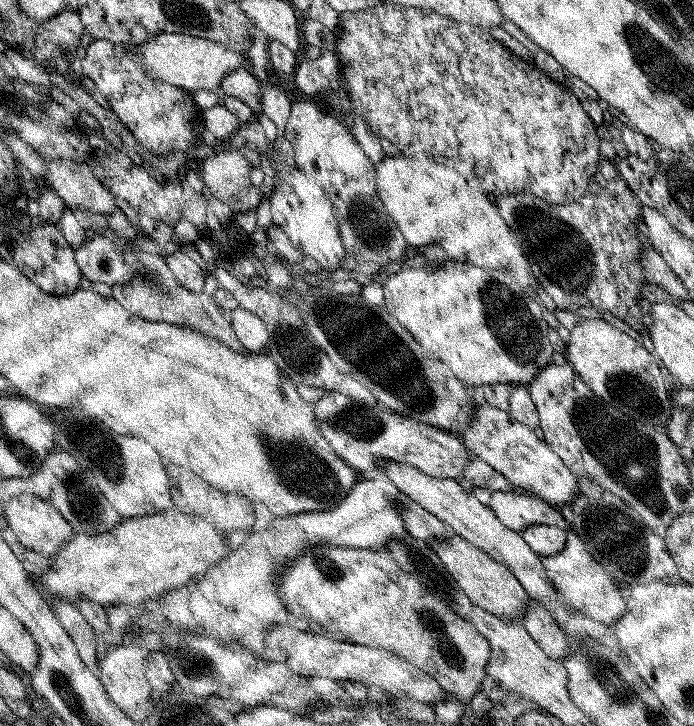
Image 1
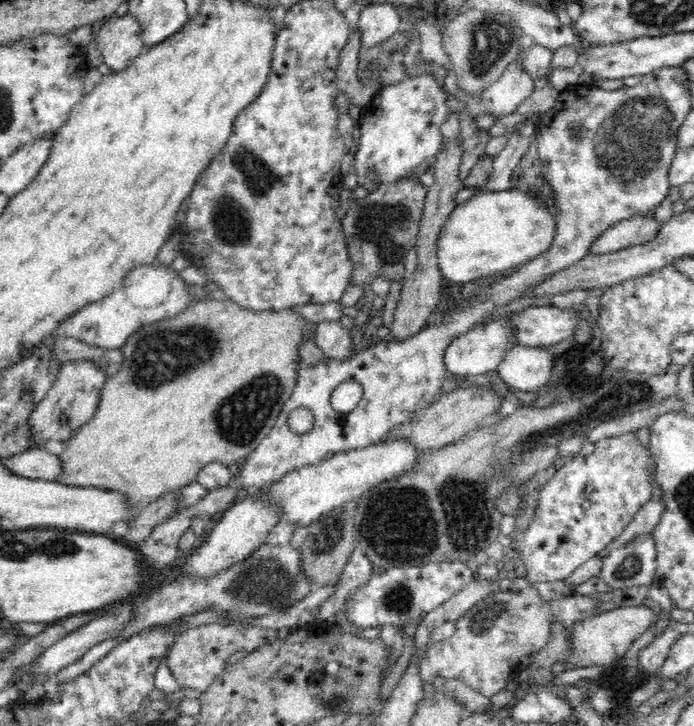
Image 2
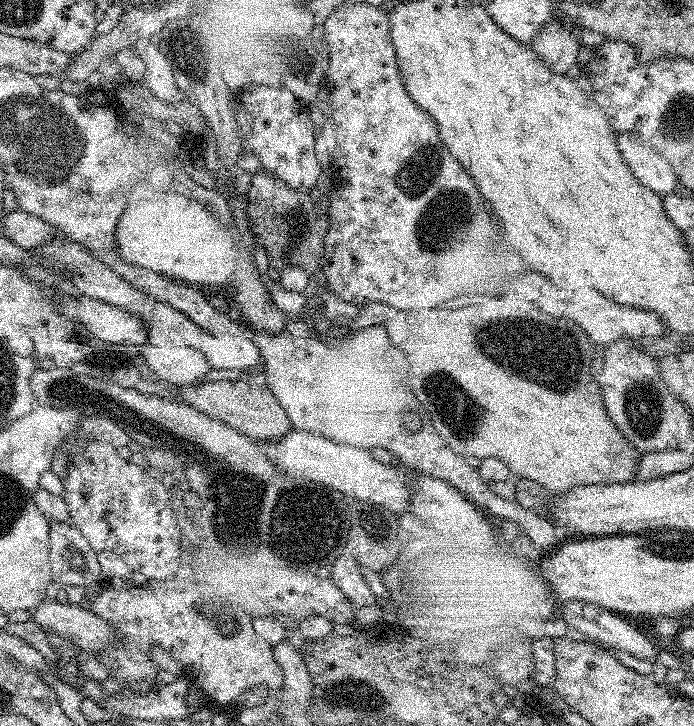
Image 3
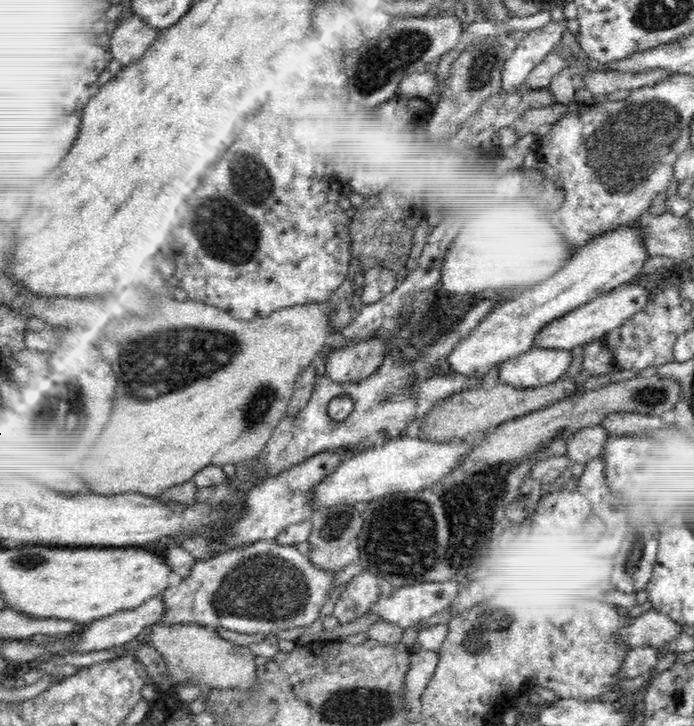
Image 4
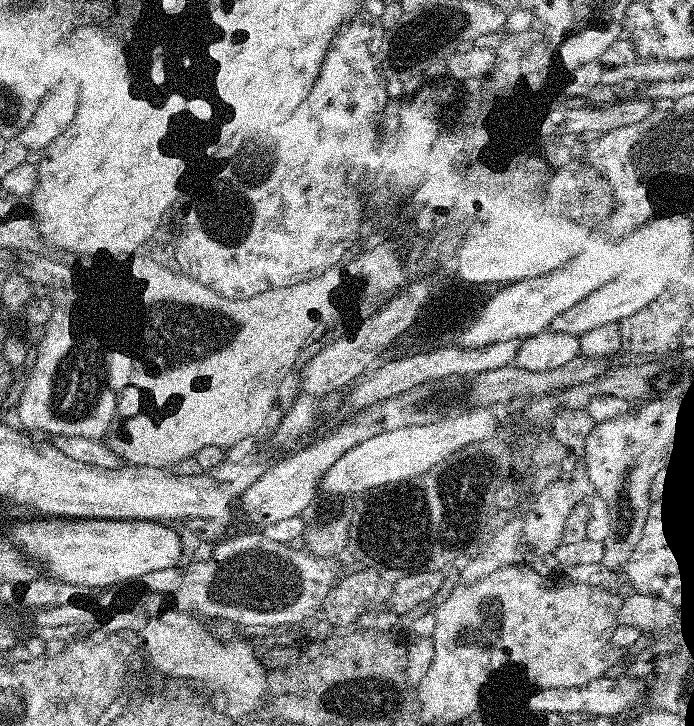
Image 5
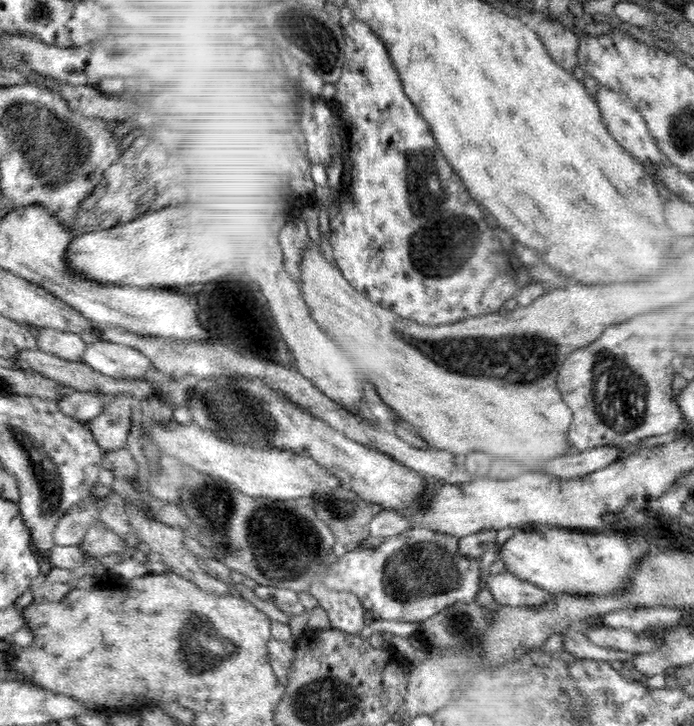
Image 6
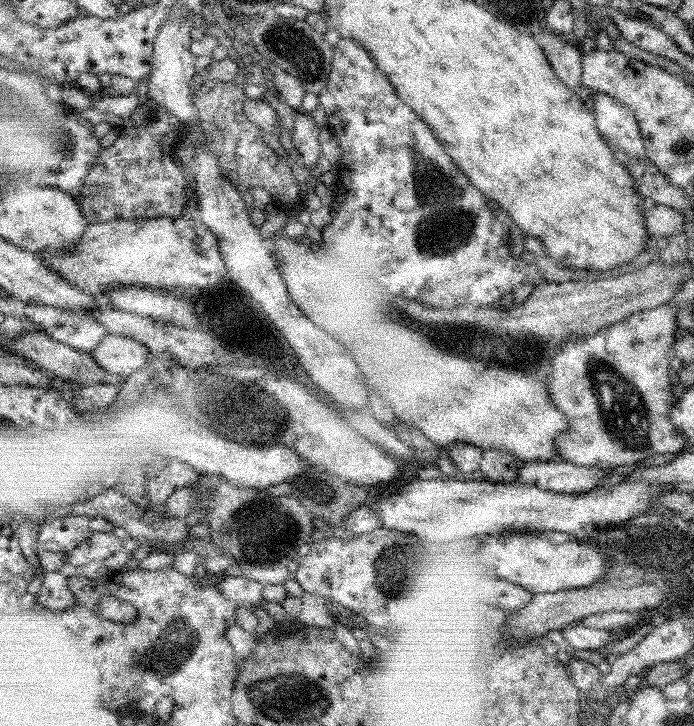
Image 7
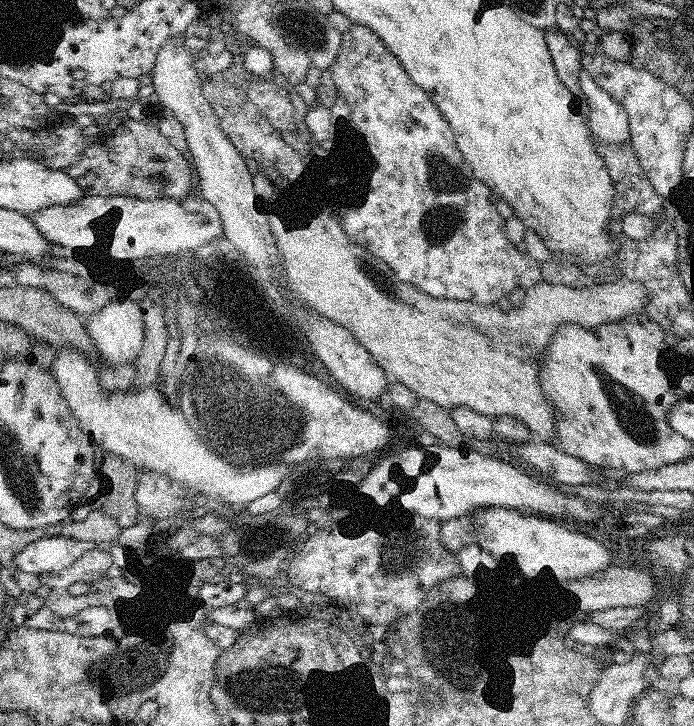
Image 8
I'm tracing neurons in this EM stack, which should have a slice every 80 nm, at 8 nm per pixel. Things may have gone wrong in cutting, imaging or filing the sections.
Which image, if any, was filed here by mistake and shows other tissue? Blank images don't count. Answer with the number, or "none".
1

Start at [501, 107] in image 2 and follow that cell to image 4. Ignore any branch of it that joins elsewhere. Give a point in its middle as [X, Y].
[533, 47]

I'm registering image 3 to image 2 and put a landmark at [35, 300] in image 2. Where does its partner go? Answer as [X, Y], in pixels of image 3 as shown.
[674, 299]

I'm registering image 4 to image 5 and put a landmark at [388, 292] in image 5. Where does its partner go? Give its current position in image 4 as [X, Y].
[394, 297]

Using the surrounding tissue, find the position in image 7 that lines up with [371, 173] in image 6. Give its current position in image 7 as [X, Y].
[370, 172]

